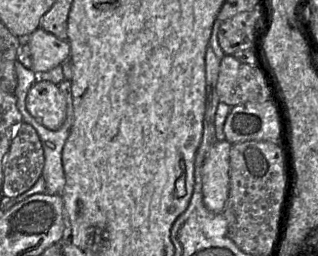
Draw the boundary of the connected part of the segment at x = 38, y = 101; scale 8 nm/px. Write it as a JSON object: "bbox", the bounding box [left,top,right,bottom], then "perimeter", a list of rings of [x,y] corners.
{"bbox":[26,80,66,130],"perimeter":[[[37,80],[28,91],[26,108],[45,128],[58,130],[66,119],[66,100],[58,85]]]}

